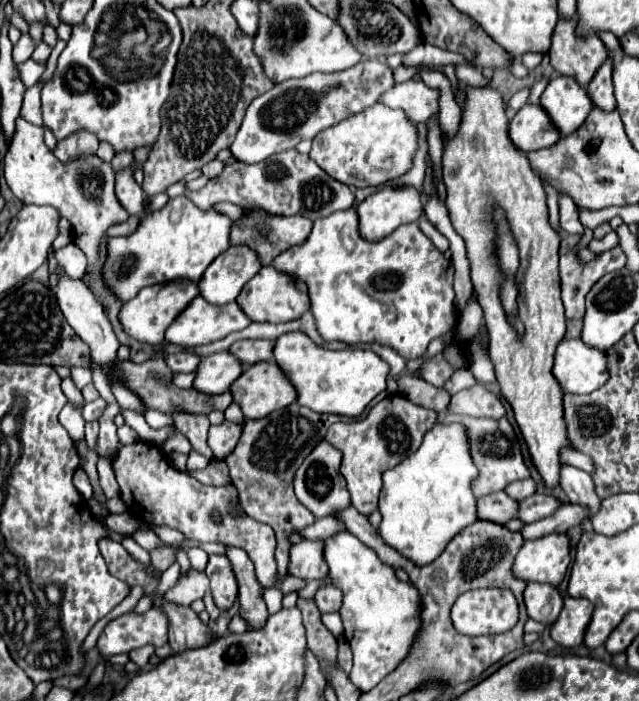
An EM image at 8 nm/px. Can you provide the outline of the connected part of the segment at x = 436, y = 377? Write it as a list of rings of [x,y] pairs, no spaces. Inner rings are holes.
[[[437,354],[435,358],[429,358],[423,366],[421,366],[421,376],[423,380],[427,380],[429,384],[443,388],[443,384],[451,378],[451,374],[455,372],[455,368],[443,358],[443,354]]]

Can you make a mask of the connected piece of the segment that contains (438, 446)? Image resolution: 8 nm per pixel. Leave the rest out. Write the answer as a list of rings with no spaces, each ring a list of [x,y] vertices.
[[[447,424],[447,426],[433,426],[425,434],[425,440],[421,448],[405,458],[397,468],[385,472],[383,476],[383,490],[379,496],[379,512],[383,516],[379,524],[379,534],[383,542],[391,548],[395,548],[401,556],[409,558],[417,566],[431,564],[441,552],[447,548],[447,544],[469,524],[477,520],[475,510],[475,496],[471,492],[471,480],[477,476],[477,468],[473,466],[473,460],[469,456],[469,444],[465,440],[465,428],[461,424]]]

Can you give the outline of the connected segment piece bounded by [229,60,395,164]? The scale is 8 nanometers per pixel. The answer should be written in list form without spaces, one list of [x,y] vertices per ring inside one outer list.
[[[361,60],[353,68],[335,74],[313,74],[303,80],[287,80],[275,84],[269,92],[261,94],[247,108],[243,124],[237,132],[229,152],[237,162],[257,164],[273,154],[295,148],[303,138],[313,138],[323,128],[339,124],[341,120],[373,106],[381,92],[393,86],[391,68],[379,60]]]

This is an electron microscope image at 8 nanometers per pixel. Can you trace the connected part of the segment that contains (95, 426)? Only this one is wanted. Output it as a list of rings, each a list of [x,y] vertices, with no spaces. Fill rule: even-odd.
[[[87,422],[85,424],[85,442],[87,442],[87,448],[97,452],[97,434],[99,434],[99,422]]]

